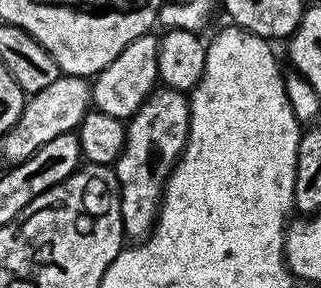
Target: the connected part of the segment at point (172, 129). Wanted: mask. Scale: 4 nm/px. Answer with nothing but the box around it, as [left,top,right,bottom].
[114,85,190,240]

